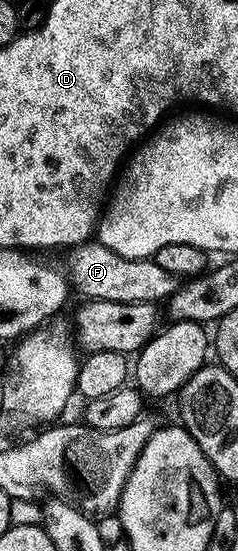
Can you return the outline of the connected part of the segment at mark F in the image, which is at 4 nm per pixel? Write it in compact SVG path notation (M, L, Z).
M97 241L81 243L69 255L66 266L69 284L87 300L120 301L122 304L160 303L173 296L182 284L177 275L165 272L151 258L124 259Z

